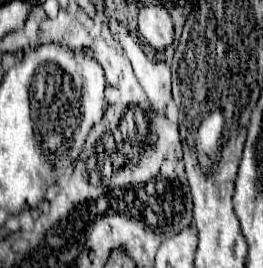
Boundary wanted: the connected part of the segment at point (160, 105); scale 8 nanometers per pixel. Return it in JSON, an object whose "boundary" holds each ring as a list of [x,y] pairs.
{"boundary":[[[109,17],[107,25],[111,29],[111,33],[117,37],[117,41],[121,44],[124,56],[133,65],[135,77],[141,83],[143,91],[147,93],[151,105],[155,107],[157,113],[163,113],[165,105],[167,105],[167,97],[171,93],[171,69],[167,61],[149,61],[141,49],[141,45],[129,35],[127,27]]]}

